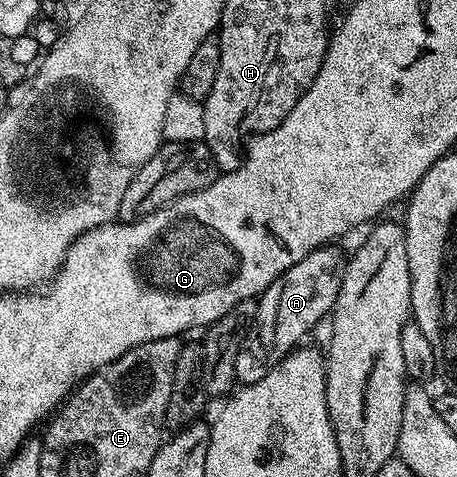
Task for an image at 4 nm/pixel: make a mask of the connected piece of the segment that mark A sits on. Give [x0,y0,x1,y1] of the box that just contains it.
[235,248,345,387]

